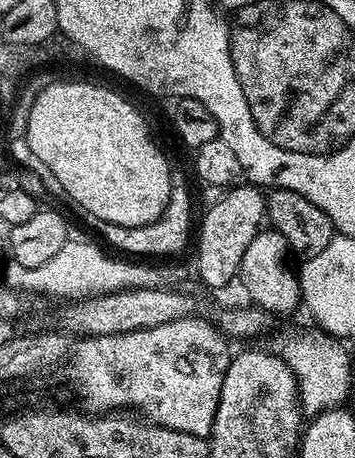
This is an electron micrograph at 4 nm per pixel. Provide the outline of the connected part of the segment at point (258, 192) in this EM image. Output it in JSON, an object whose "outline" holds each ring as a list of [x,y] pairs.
{"outline":[[[235,184],[229,187],[219,202],[212,203],[210,211],[202,218],[202,227],[198,226],[196,230],[198,274],[202,277],[203,284],[211,286],[214,290],[239,277],[244,252],[258,235],[260,227],[267,221],[266,194],[257,185],[242,185]]]}

